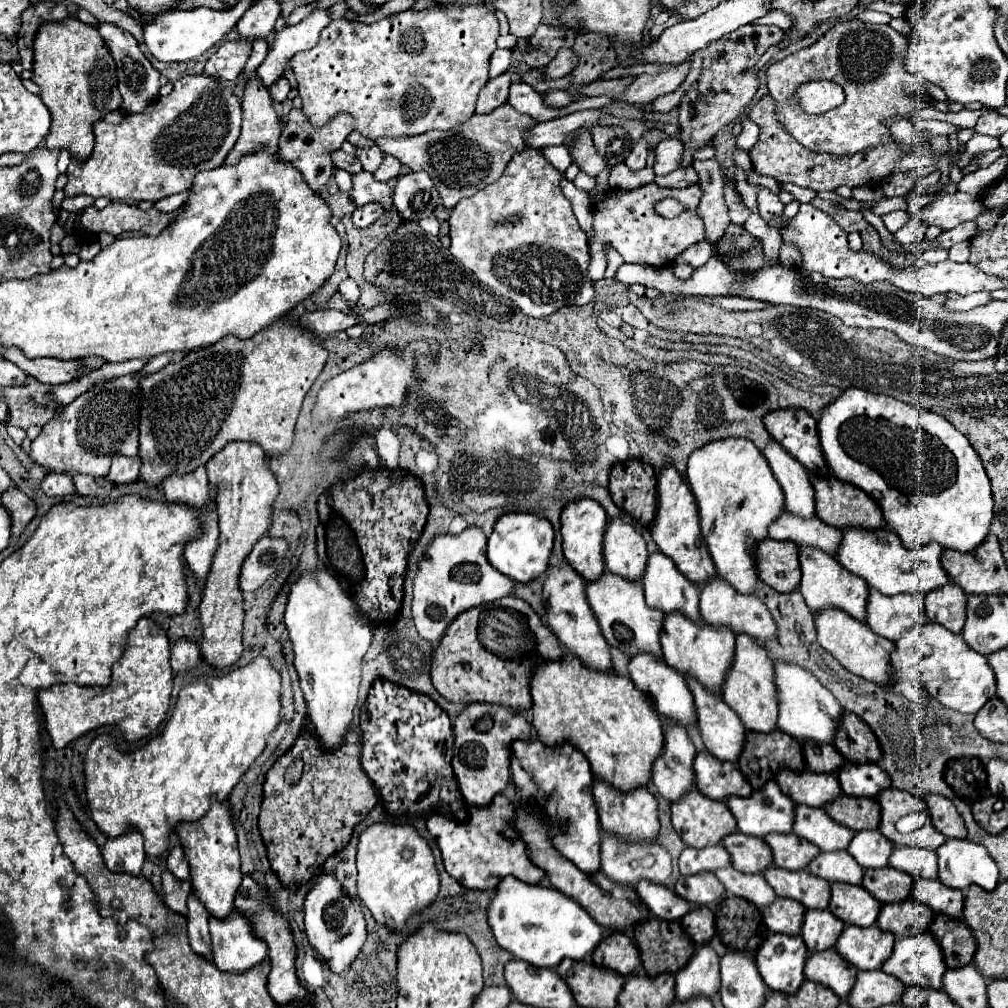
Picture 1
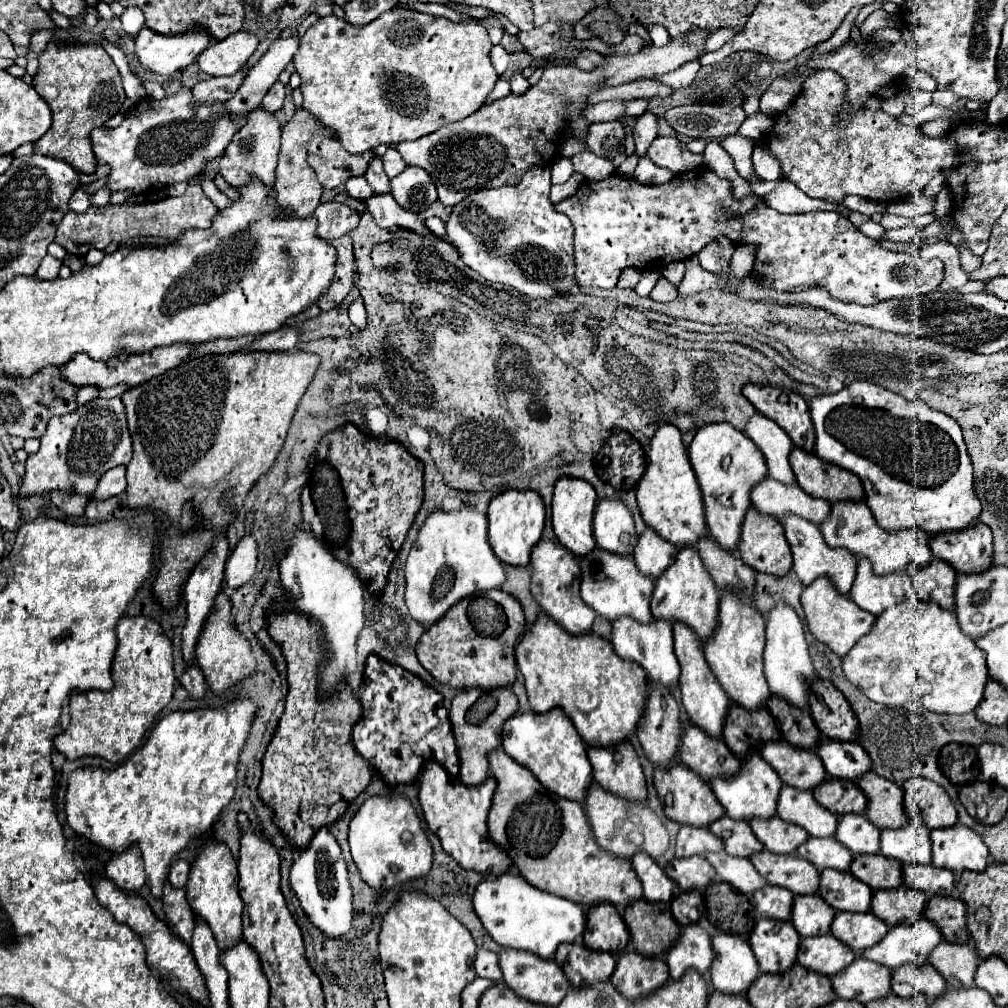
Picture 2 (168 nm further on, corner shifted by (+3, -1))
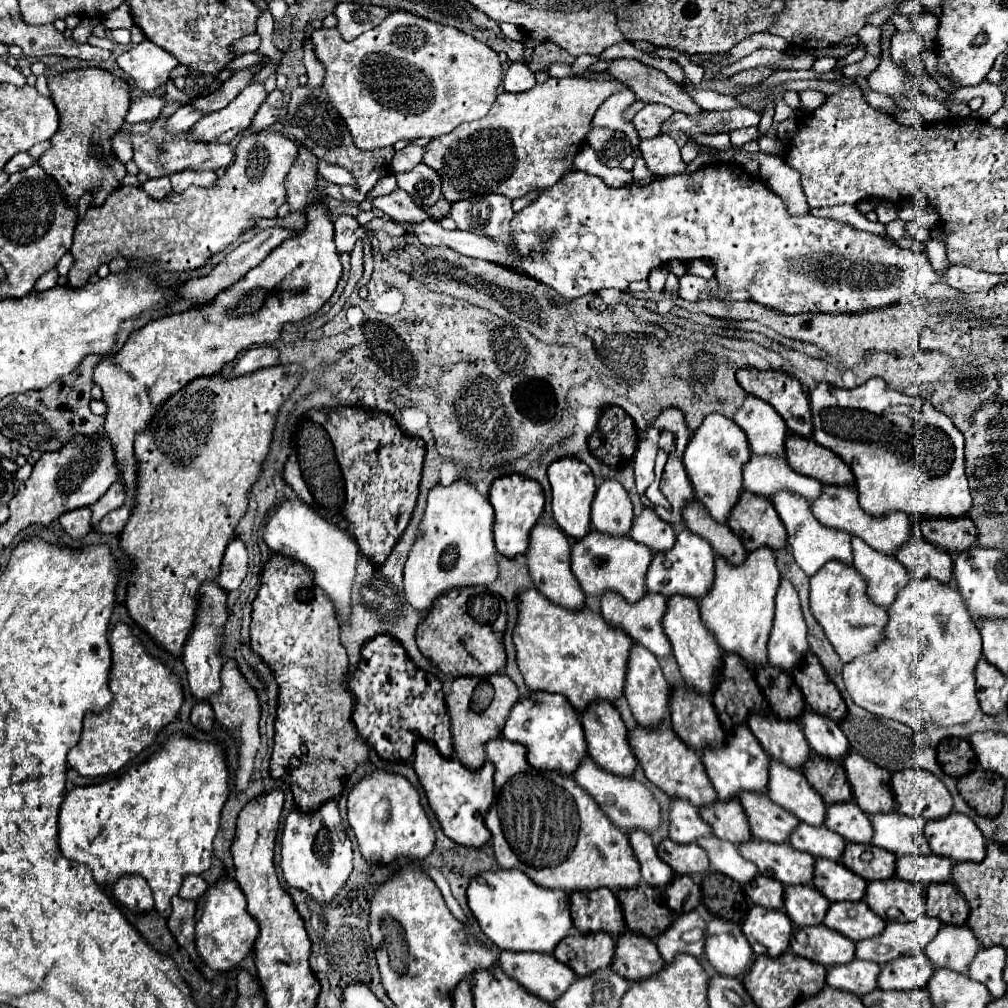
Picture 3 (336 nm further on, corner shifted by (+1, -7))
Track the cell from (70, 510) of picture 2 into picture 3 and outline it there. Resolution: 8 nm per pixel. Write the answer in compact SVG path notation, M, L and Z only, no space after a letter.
M76 508L76 510L64 512L58 520L72 538L84 538L92 528L92 524L90 524L90 520L92 520L90 508Z

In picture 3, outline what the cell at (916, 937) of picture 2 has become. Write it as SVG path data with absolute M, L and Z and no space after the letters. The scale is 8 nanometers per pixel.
M920 916L910 924L890 922L886 924L886 930L876 938L868 938L856 944L856 958L888 964L896 958L910 956L918 950L924 950L926 944L936 938L940 926L942 922L938 918L928 916Z

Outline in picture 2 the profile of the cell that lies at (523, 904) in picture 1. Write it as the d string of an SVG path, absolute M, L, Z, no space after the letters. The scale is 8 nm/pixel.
M504 872L482 880L472 896L474 912L486 932L504 948L528 950L540 958L550 958L562 942L574 942L586 928L584 908L572 900L530 886L520 874Z

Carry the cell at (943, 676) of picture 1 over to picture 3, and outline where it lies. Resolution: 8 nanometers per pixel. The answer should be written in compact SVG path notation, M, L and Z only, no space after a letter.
M932 578L910 580L888 608L888 624L884 628L884 642L880 642L872 654L864 654L844 664L842 678L852 700L864 710L902 720L902 710L918 716L926 722L952 726L972 720L980 710L976 698L976 664L982 660L982 640L968 614L964 600L954 584L944 586Z

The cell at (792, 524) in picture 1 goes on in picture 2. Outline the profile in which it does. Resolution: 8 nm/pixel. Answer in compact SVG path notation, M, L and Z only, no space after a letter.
M766 476L750 490L752 504L762 512L774 518L780 518L788 512L798 514L814 524L822 524L830 514L830 502L806 494L796 482L778 484L778 480Z

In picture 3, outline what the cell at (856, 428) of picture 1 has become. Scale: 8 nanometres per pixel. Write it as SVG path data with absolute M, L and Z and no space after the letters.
M872 378L866 384L844 390L830 390L828 384L818 384L810 392L810 408L812 408L812 440L836 456L840 456L852 470L856 480L856 490L860 494L860 506L866 514L878 518L892 512L904 512L908 516L924 516L924 518L962 518L972 508L972 496L968 490L968 480L964 474L964 436L952 424L952 420L932 408L930 402L922 402L920 416L888 416L888 408L904 404L904 396L898 390L888 388L882 378Z

